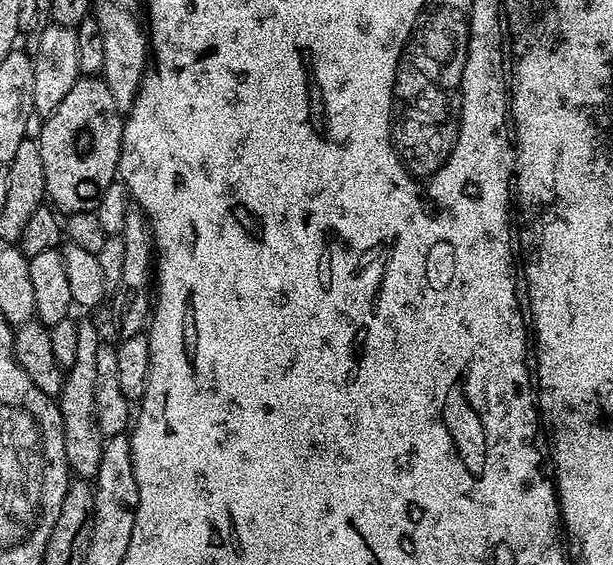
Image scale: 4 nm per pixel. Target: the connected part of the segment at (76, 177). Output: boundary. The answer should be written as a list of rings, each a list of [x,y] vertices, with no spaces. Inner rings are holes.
[[[79,76],[76,84],[72,84],[68,96],[60,100],[60,108],[45,115],[43,122],[46,123],[43,124],[42,131],[36,135],[36,141],[40,148],[40,161],[44,163],[46,197],[55,211],[63,215],[85,210],[97,211],[102,195],[109,186],[115,185],[118,178],[123,121],[123,111],[116,108],[116,100],[112,100],[112,92],[108,92],[108,84],[98,76]]]

